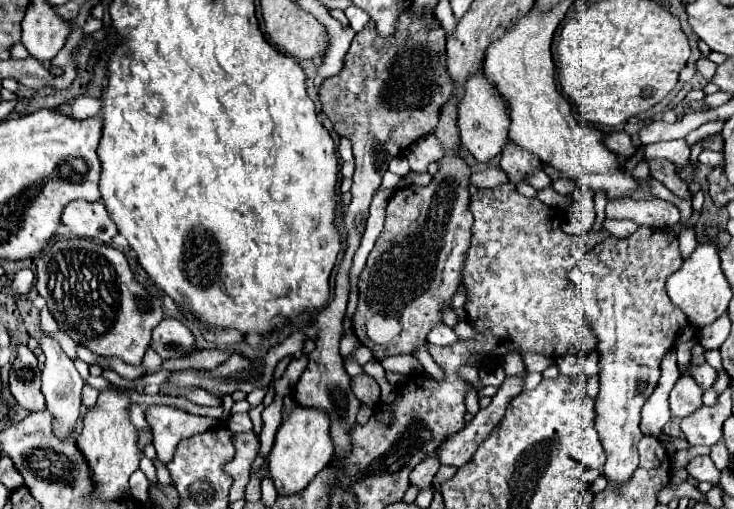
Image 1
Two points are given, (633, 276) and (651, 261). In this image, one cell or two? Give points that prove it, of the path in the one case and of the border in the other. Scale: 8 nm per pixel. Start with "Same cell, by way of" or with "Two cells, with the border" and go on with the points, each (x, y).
Same cell, by way of (638, 264)

